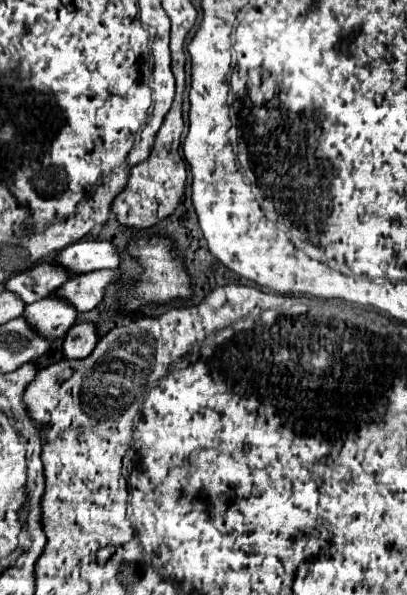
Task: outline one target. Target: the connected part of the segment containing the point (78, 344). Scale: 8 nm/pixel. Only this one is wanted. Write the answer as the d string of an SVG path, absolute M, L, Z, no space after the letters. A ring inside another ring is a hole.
M77 323L65 335L63 353L69 359L83 359L83 357L91 355L97 341L99 341L99 331L97 331L95 323Z

